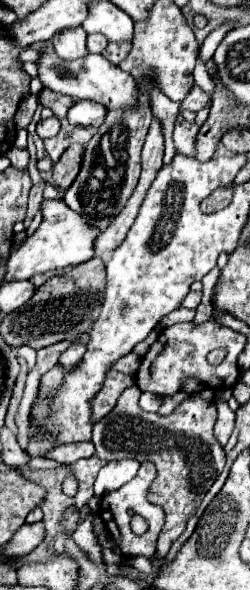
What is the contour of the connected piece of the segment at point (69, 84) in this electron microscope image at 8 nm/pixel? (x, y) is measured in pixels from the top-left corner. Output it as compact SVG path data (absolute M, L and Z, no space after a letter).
M44 48L36 60L38 78L44 88L54 92L72 96L72 98L88 98L106 108L128 108L136 102L136 82L124 70L110 64L102 54L88 54L82 60L62 60L56 56L54 50Z

